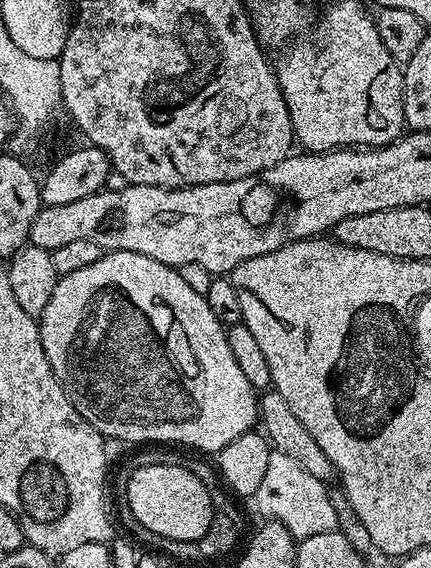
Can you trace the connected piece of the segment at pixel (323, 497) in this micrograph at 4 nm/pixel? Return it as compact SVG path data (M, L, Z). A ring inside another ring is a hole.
M271 450L268 457L268 469L264 472L264 477L260 480L260 489L252 496L252 503L258 506L258 511L266 521L273 521L284 525L288 533L296 541L316 537L316 533L328 533L329 531L338 530L338 518L336 509L332 509L332 497L330 496L331 488L323 480L312 477L312 473L307 473L292 457L285 453Z

